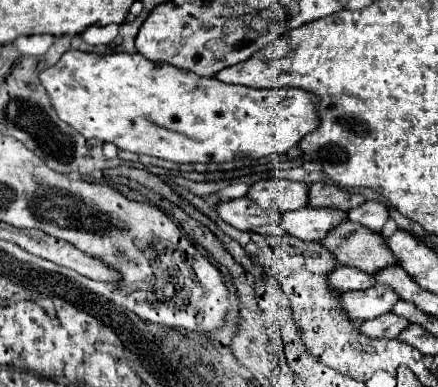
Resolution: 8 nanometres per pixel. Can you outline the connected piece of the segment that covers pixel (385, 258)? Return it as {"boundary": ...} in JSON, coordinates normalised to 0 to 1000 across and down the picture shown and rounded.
{"boundary":[[[806,571],[760,592],[733,628],[769,664],[774,685],[815,690],[838,705],[861,705],[861,695],[906,685],[879,612]]]}

